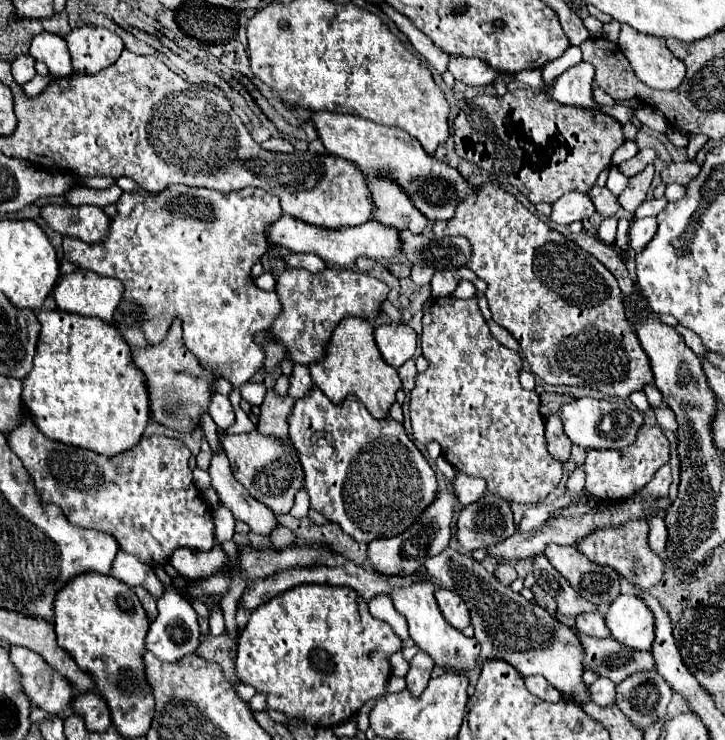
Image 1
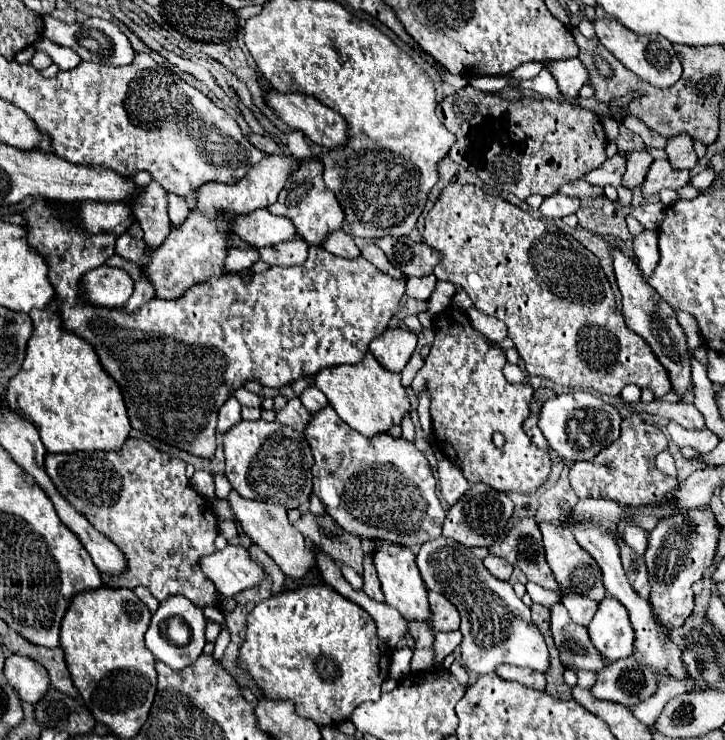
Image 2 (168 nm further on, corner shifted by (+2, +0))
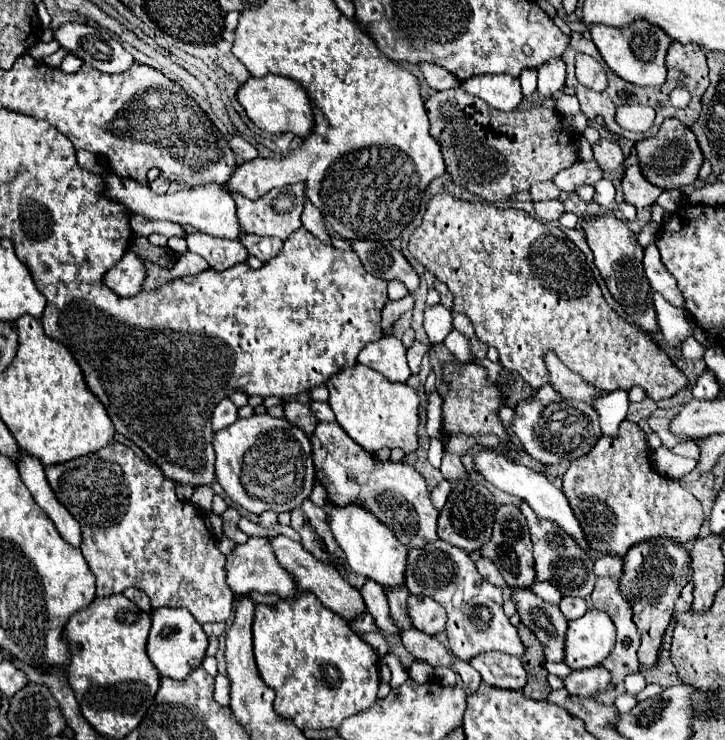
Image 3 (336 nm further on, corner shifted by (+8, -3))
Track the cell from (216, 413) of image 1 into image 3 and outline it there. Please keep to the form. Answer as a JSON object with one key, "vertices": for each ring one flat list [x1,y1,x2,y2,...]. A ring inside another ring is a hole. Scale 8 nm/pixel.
{"vertices":[[229,398,221,400,217,404,215,412,213,412,213,432,219,432,221,428,227,428,235,420,237,420,237,406]]}

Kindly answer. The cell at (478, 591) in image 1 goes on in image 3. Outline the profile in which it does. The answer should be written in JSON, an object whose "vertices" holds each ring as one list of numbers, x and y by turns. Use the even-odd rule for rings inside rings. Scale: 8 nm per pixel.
{"vertices":[[435,540,423,548,409,550,405,584,411,594,431,596,447,610,447,638,455,658,471,662,483,652,505,652,517,658,525,654,527,648,519,638,517,628,503,612,503,588,489,584,461,548,455,548,445,540]]}

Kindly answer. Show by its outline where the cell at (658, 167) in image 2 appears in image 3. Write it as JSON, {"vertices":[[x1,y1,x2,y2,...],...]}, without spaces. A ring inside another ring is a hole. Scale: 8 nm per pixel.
{"vertices":[[631,164,625,170,625,176,621,180,623,186,623,194,625,194,625,202,633,204,635,208,643,208,643,206,651,206,657,196,663,192,661,188,655,188,653,184,649,184,649,180,643,176,639,164]]}

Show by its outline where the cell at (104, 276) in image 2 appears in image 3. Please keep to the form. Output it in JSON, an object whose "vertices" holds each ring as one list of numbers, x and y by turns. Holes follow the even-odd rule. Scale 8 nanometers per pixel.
{"vertices":[[131,250,103,276,103,282,109,290,113,290,119,298,135,296,141,292,141,284,145,278,145,268,139,256]]}

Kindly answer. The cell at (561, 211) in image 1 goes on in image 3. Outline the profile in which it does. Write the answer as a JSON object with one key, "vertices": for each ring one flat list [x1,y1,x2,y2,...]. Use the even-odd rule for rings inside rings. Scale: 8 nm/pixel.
{"vertices":[[545,200,545,202,533,202,533,208,535,208,535,214,537,218,541,218,543,222,551,222,551,220,557,220,565,208,563,208,563,202,561,200]]}

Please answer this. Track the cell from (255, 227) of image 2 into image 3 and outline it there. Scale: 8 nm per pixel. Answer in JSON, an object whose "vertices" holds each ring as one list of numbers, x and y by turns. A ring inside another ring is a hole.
{"vertices":[[103,172,103,192,101,196,107,200,115,200,117,204,125,206,133,214,141,214,151,220,169,220,177,222,181,226,193,226,199,232,219,236,219,238,229,238,229,240,239,240,245,232,241,230,239,218,237,218,237,206,231,194,225,190,225,186,203,186,203,188,183,188,175,194,153,194,147,184,139,184,137,180,121,178,115,172]]}

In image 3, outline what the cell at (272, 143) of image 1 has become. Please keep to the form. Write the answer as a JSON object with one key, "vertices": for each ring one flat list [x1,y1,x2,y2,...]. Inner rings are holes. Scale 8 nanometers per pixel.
{"vertices":[[233,136,233,138,229,140,229,146,231,146,231,150,237,154,237,158,241,158,241,160,253,160,253,158,259,156,257,148,255,148,253,144,249,144,247,140,243,140,241,136]]}

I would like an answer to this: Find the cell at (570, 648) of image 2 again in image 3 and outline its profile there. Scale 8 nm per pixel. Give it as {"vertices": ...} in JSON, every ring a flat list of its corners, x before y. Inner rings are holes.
{"vertices":[[529,588,515,590,513,600,521,614,521,622,527,624,543,644,547,662,563,662,567,622,561,616,561,610,555,604,537,598]]}

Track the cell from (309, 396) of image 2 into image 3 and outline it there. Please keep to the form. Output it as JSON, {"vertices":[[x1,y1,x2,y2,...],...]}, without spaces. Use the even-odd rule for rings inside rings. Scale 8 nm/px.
{"vertices":[[311,402,309,408,311,408,313,416,317,420,321,420,321,422,333,422,335,420,335,416,333,416,333,412,331,412,331,408,329,408,327,402]]}

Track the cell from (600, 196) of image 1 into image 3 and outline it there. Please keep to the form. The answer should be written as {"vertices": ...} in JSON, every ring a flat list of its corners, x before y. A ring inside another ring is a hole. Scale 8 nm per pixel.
{"vertices":[[553,180,539,182,529,192,531,192,533,200,553,200,553,198,559,198,561,196,561,190,553,184]]}

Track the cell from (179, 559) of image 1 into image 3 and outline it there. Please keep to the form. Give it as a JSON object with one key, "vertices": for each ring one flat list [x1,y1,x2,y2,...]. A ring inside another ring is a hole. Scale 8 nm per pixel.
{"vertices":[[249,538,243,546,235,546,233,552,227,556,225,570,227,570,227,578,225,578,227,586,237,596,243,596,249,592,261,592,261,594,277,594,281,598,291,598,297,594,295,582,277,564,267,538]]}

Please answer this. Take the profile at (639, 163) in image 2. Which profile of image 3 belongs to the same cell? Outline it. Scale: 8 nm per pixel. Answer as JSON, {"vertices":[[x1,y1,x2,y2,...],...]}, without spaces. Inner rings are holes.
{"vertices":[[599,140,599,144,593,146,595,162,605,170,605,172,617,172,625,164,625,154,623,150,609,140]]}

